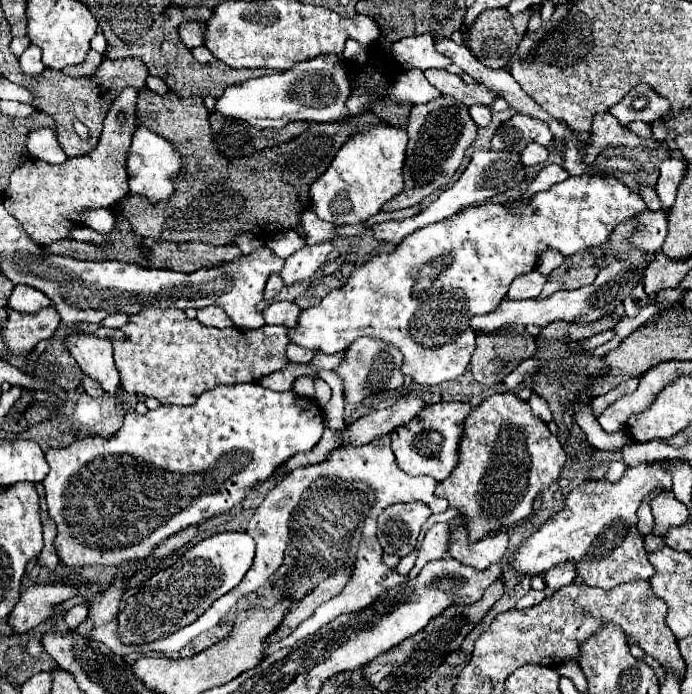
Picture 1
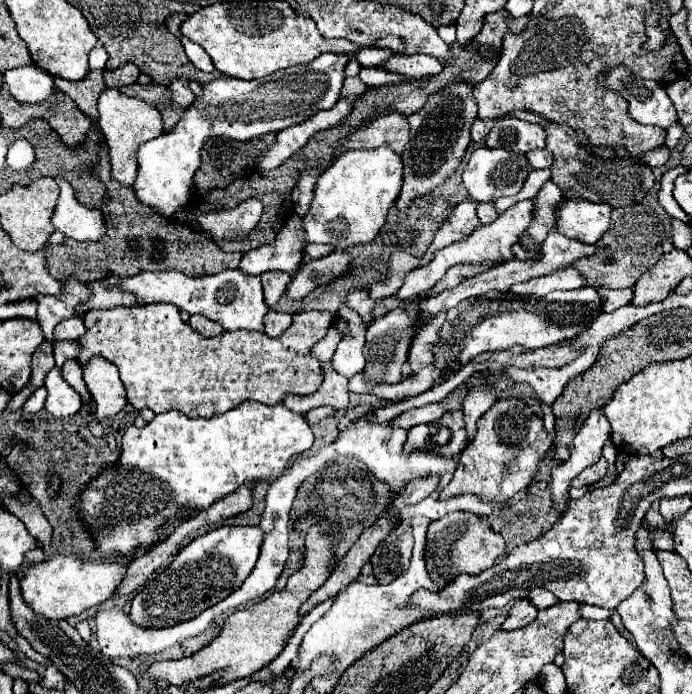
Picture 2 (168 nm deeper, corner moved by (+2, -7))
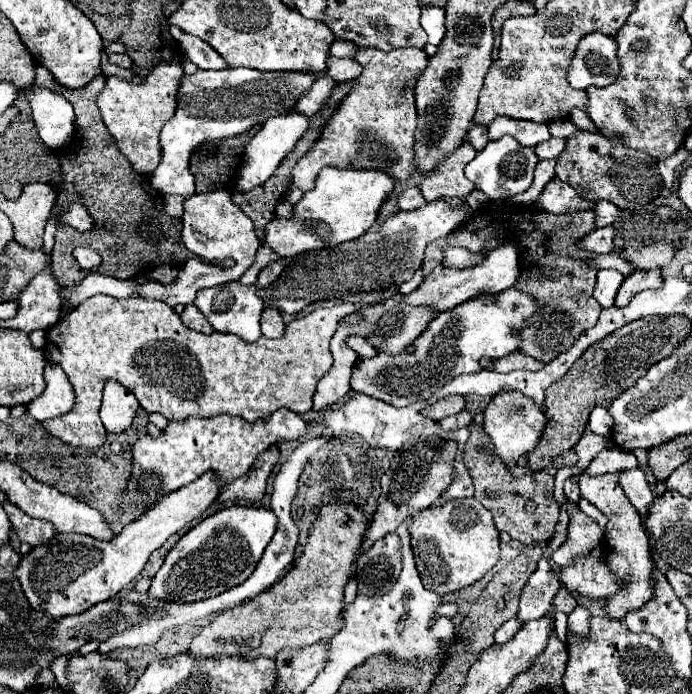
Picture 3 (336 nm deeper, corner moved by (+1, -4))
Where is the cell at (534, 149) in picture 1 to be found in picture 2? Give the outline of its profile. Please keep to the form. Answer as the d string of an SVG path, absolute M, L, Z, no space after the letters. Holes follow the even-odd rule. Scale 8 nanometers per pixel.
M542 148L542 150L530 150L526 154L526 158L530 162L530 168L550 168L552 160L554 160L552 152L548 152L546 148Z

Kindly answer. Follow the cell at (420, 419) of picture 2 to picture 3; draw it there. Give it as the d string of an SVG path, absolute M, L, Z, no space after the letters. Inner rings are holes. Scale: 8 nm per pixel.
M453 395L453 397L443 397L437 403L425 407L423 409L423 415L437 421L437 419L443 419L443 417L449 417L449 415L459 413L463 407L465 407L465 397Z

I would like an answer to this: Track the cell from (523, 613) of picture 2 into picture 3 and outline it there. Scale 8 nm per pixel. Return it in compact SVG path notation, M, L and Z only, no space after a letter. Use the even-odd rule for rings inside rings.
M513 617L511 621L507 621L503 627L499 627L495 631L495 643L507 643L519 629L521 629L521 621L517 617Z

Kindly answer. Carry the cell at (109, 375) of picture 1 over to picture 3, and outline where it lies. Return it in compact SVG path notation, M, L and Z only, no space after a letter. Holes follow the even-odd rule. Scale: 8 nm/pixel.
M109 381L103 389L101 421L109 433L121 433L127 429L139 409L137 399L119 383Z

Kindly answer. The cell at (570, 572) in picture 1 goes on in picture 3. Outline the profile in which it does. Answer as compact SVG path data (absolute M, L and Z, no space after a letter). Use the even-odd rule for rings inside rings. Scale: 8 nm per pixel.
M539 567L531 579L527 581L527 585L523 587L521 593L521 605L519 605L519 613L517 617L527 623L531 619L541 619L547 615L553 597L559 591L559 581L551 575L549 567Z

